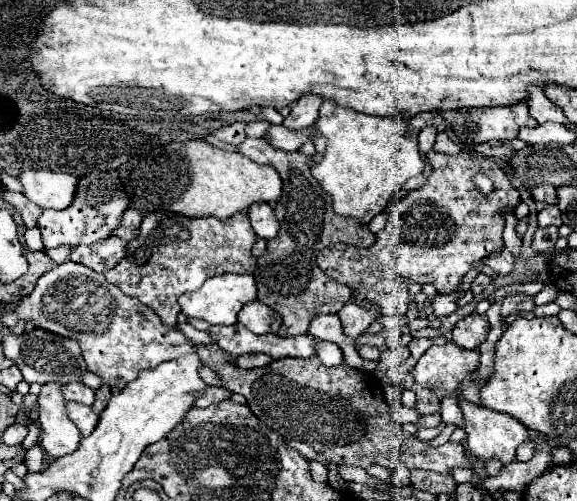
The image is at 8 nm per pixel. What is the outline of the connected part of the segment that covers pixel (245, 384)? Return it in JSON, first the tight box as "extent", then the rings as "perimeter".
{"extent":[195,343,471,473],"perimeter":[[[207,343],[207,345],[195,345],[197,355],[205,365],[209,365],[221,379],[221,385],[229,389],[231,393],[241,393],[247,399],[247,407],[253,411],[253,415],[281,433],[285,439],[297,439],[307,445],[311,445],[321,457],[325,457],[329,463],[339,465],[351,465],[351,467],[371,467],[381,465],[387,469],[395,469],[397,465],[405,465],[407,469],[427,469],[427,471],[439,471],[449,473],[453,467],[471,469],[471,461],[465,457],[461,443],[445,443],[439,447],[431,447],[427,441],[417,439],[415,435],[405,435],[401,429],[401,423],[397,423],[391,413],[389,405],[385,401],[385,391],[379,383],[379,379],[373,373],[351,369],[349,365],[339,367],[325,367],[319,357],[309,359],[275,359],[265,367],[259,369],[241,369],[235,363],[229,361],[229,355],[219,349],[219,345]]]}

